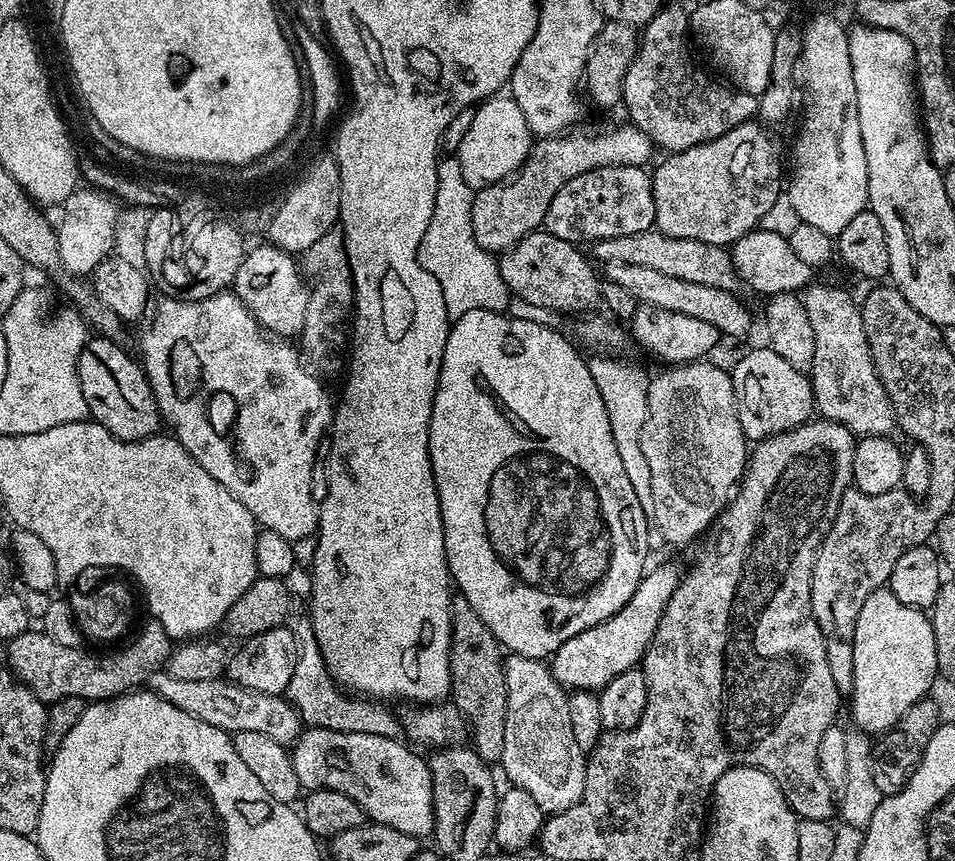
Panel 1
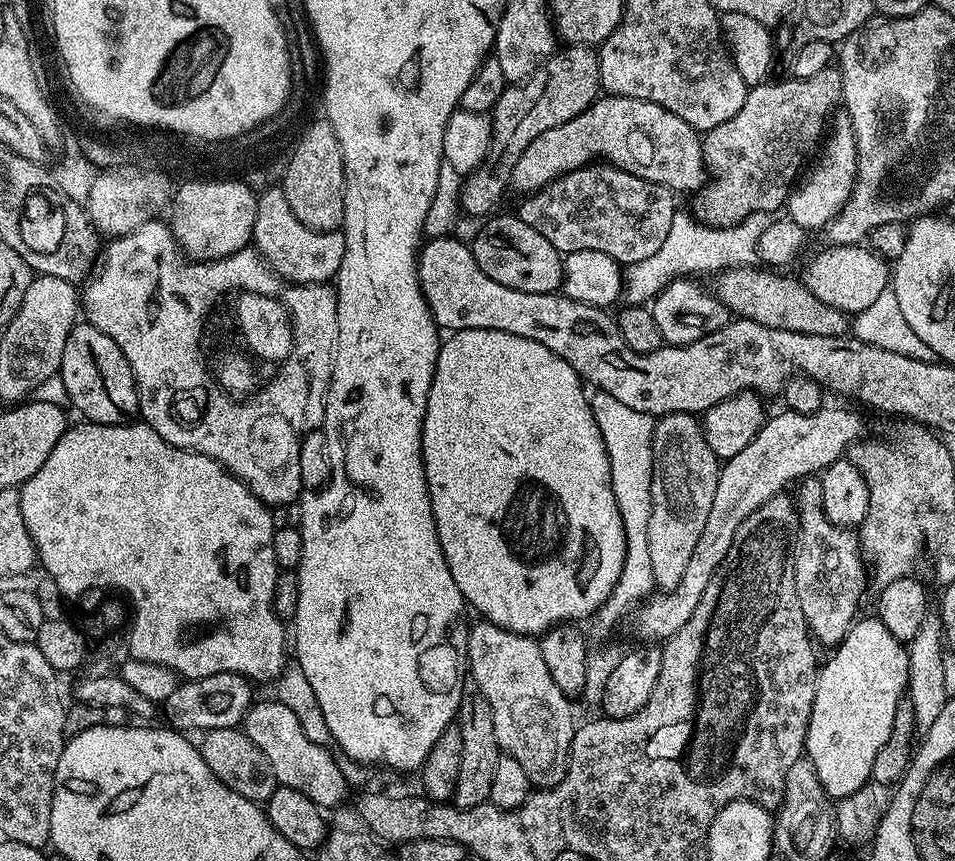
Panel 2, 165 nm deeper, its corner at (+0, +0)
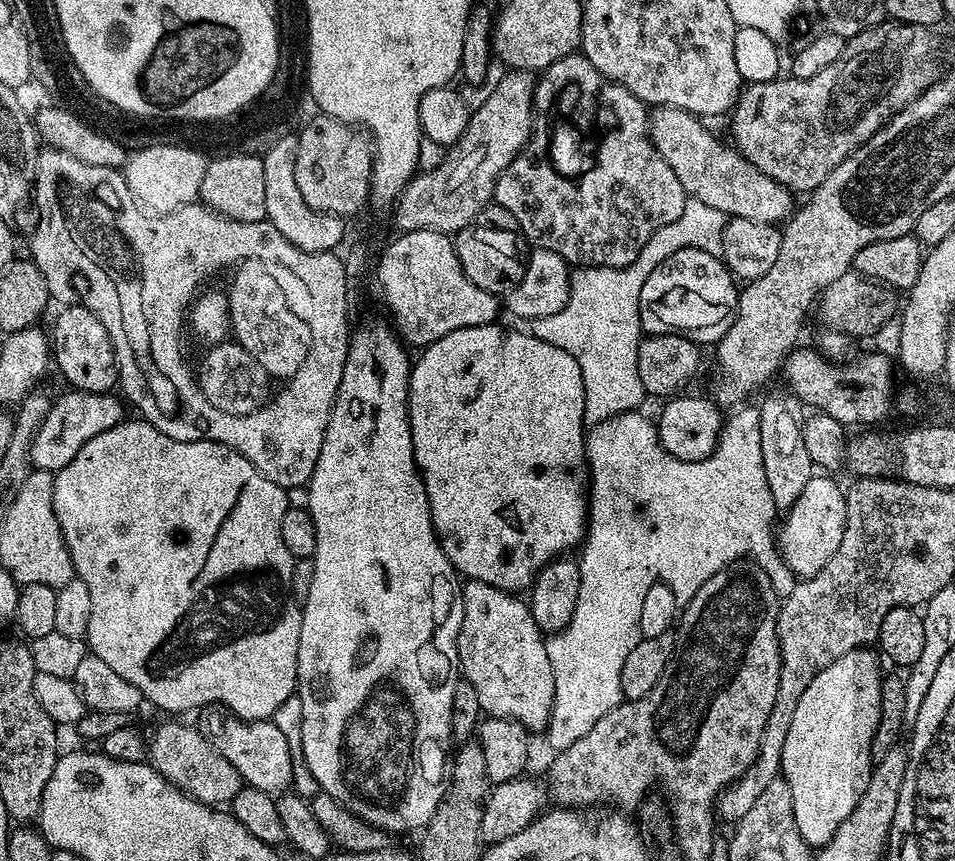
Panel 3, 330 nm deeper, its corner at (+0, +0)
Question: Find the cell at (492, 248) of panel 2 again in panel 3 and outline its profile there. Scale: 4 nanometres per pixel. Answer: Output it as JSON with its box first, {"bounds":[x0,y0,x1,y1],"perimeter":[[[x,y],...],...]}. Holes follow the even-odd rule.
{"bounds":[454,202,528,298],"perimeter":[[[493,202],[483,208],[474,222],[470,222],[470,226],[455,233],[454,243],[458,262],[462,262],[462,270],[466,278],[474,282],[474,286],[500,298],[522,280],[524,266],[528,262],[526,241],[520,235],[514,214],[510,214],[510,210],[506,210],[501,204]]]}

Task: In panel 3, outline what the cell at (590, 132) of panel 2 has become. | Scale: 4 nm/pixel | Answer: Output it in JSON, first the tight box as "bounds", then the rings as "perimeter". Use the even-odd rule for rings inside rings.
{"bounds":[648,106,794,225],"perimeter":[[[656,106],[650,112],[648,135],[652,144],[658,154],[666,158],[666,166],[678,174],[678,182],[682,182],[689,197],[706,202],[706,206],[714,206],[714,210],[722,210],[725,218],[737,216],[750,218],[750,222],[775,225],[787,221],[794,211],[793,193],[774,182],[774,178],[766,178],[766,174],[731,143],[716,140],[715,134],[704,124],[707,123],[701,117],[674,106]]]}

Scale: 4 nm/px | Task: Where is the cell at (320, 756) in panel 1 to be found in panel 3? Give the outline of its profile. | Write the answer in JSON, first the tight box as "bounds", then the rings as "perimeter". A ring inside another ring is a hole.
{"bounds":[198,706,294,794],"perimeter":[[[220,706],[199,709],[198,727],[200,733],[238,770],[241,781],[247,787],[257,788],[263,792],[283,794],[293,787],[292,763],[294,757],[290,752],[285,735],[270,718],[267,720],[239,720],[231,712]]]}

